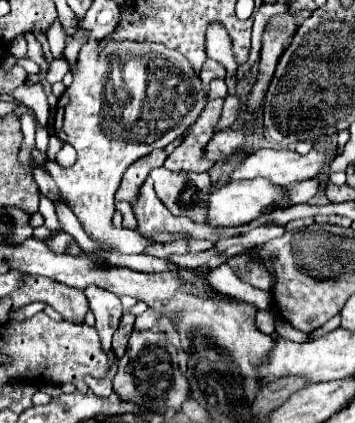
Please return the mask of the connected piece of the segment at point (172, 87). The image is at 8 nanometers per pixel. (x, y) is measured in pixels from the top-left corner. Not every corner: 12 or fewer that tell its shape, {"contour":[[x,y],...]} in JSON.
{"contour":[[90,39],[46,161],[86,233],[120,253],[188,241],[118,229],[114,193],[208,101],[160,43]]}

